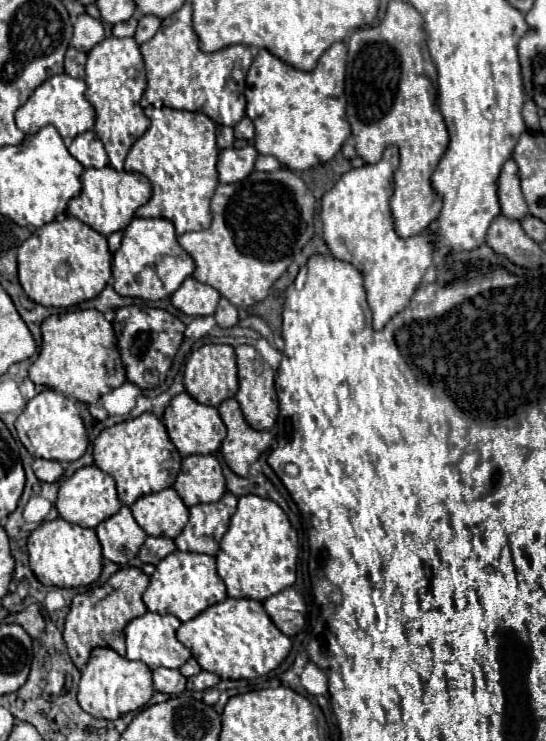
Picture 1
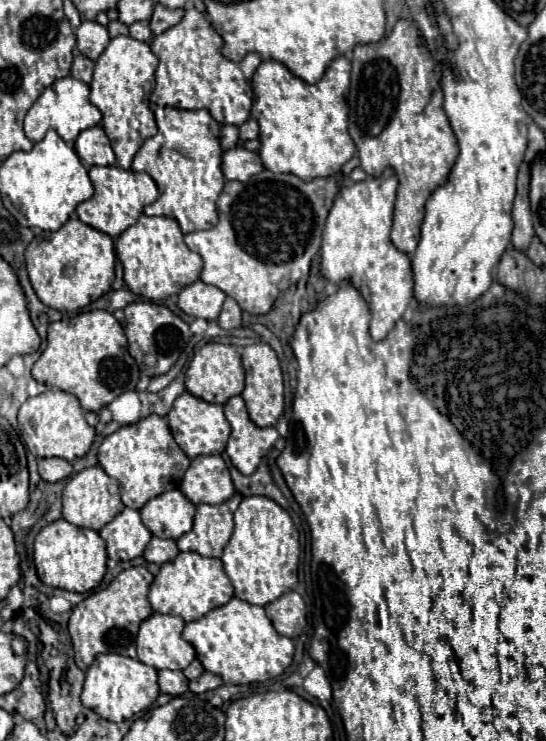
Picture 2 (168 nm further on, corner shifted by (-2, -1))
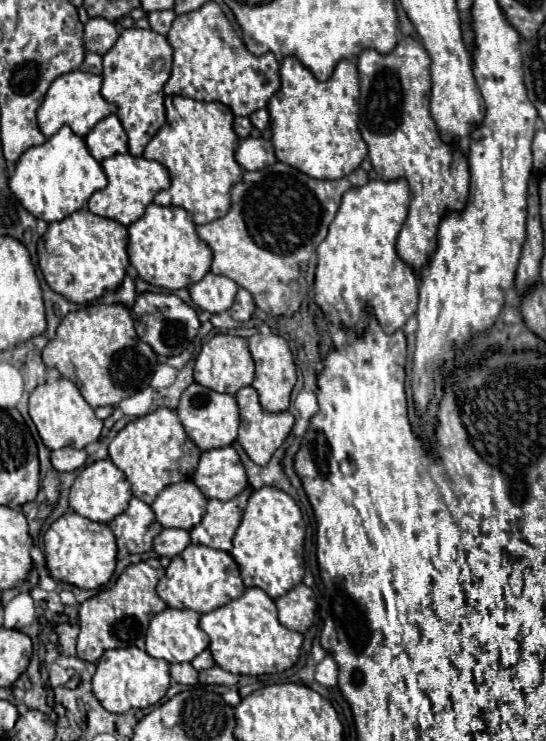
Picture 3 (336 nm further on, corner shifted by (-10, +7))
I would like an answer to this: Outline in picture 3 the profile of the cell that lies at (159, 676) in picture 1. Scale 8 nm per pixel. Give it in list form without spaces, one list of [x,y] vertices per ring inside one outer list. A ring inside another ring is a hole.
[[[173,663],[171,677],[181,685],[195,685],[197,683],[197,671],[193,669],[191,663]]]

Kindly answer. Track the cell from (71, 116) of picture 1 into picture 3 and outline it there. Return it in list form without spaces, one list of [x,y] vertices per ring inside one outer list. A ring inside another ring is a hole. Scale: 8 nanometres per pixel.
[[[77,69],[77,71],[57,77],[51,83],[51,87],[37,111],[37,123],[45,137],[55,135],[61,129],[61,125],[69,125],[75,135],[85,137],[101,119],[105,119],[111,113],[113,113],[111,103],[105,101],[101,95],[101,75],[93,75],[93,73],[85,73],[85,71]]]

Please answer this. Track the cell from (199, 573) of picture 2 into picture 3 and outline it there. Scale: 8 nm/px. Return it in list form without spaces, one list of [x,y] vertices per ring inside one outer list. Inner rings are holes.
[[[189,545],[181,555],[171,559],[165,577],[157,585],[157,595],[173,609],[193,609],[197,613],[209,613],[229,601],[241,597],[245,585],[241,581],[239,567],[227,551],[217,551],[205,545]]]

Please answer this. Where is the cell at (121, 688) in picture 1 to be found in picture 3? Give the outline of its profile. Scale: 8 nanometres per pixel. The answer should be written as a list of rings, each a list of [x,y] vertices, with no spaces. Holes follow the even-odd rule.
[[[139,647],[109,649],[101,655],[93,675],[93,693],[109,713],[127,713],[129,709],[143,709],[161,701],[169,689],[169,663],[165,659],[149,657]]]

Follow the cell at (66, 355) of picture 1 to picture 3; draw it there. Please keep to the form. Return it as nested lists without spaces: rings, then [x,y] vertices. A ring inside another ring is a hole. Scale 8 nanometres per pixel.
[[[95,303],[63,317],[55,339],[43,349],[43,363],[73,381],[95,409],[101,405],[117,407],[125,397],[149,387],[159,361],[151,347],[137,337],[131,311],[125,305]]]

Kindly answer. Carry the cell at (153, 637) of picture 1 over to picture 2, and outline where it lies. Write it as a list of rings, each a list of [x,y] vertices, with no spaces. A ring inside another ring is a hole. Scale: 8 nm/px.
[[[153,613],[137,635],[137,659],[155,669],[185,669],[195,659],[195,649],[181,637],[185,621],[177,615]]]

